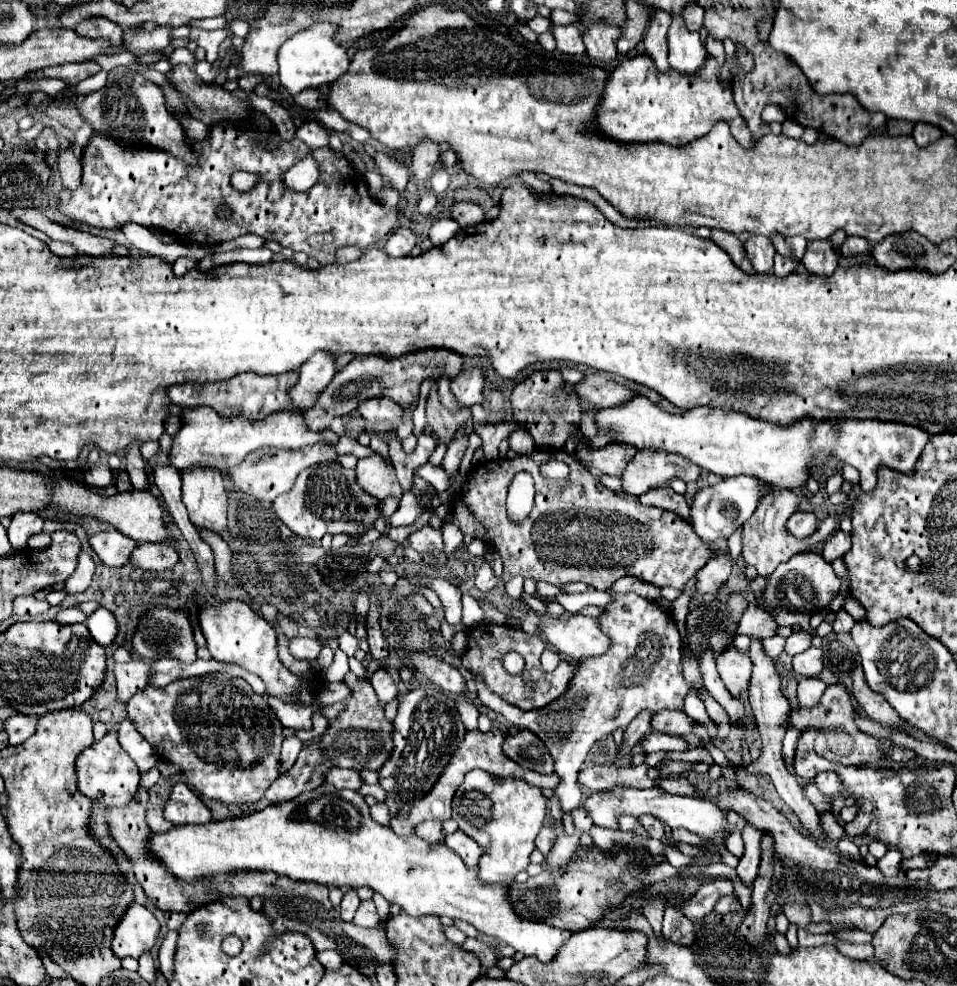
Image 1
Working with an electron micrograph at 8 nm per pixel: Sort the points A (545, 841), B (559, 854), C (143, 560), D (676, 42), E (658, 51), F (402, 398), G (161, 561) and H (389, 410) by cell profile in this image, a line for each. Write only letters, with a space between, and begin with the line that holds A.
A
B
C G
D
E
F
H

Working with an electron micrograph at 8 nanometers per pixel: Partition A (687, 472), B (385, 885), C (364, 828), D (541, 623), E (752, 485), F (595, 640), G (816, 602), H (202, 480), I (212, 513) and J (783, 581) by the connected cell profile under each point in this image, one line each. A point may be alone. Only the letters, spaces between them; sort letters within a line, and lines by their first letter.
A
B C
D F
E
G J
H I

